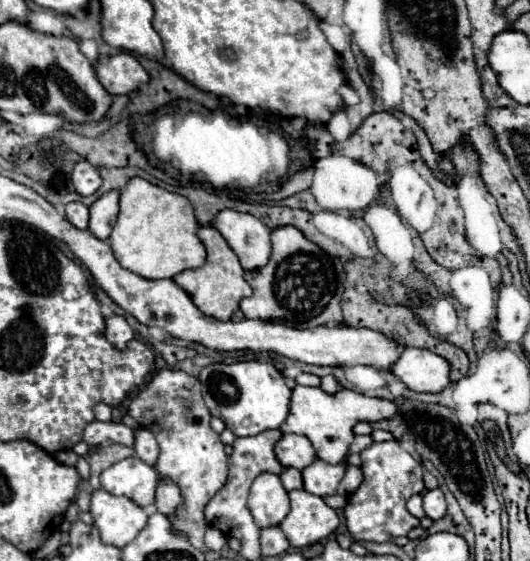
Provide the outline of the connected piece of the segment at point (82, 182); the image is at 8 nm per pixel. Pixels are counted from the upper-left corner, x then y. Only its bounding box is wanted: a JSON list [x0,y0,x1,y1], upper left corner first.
[72,159,102,195]

